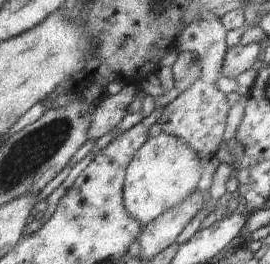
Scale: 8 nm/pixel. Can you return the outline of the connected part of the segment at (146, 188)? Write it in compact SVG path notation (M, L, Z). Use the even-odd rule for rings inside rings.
M170 133L148 139L127 169L124 203L128 211L145 227L172 207L185 203L198 189L203 160L182 140Z

